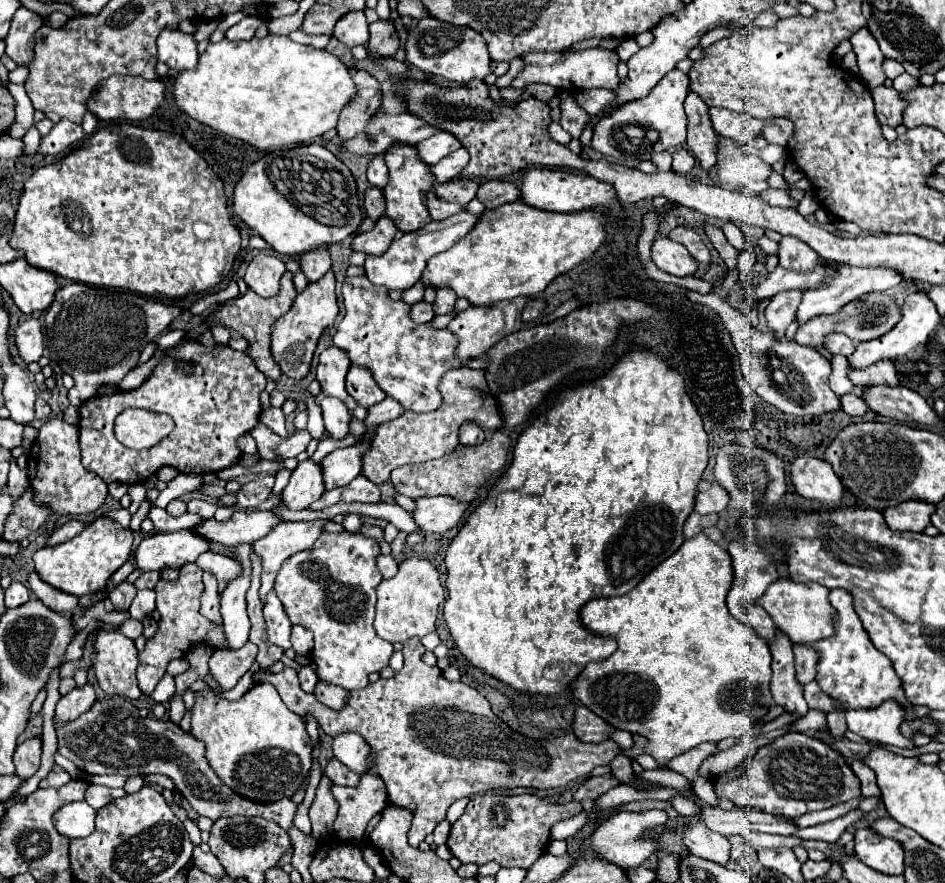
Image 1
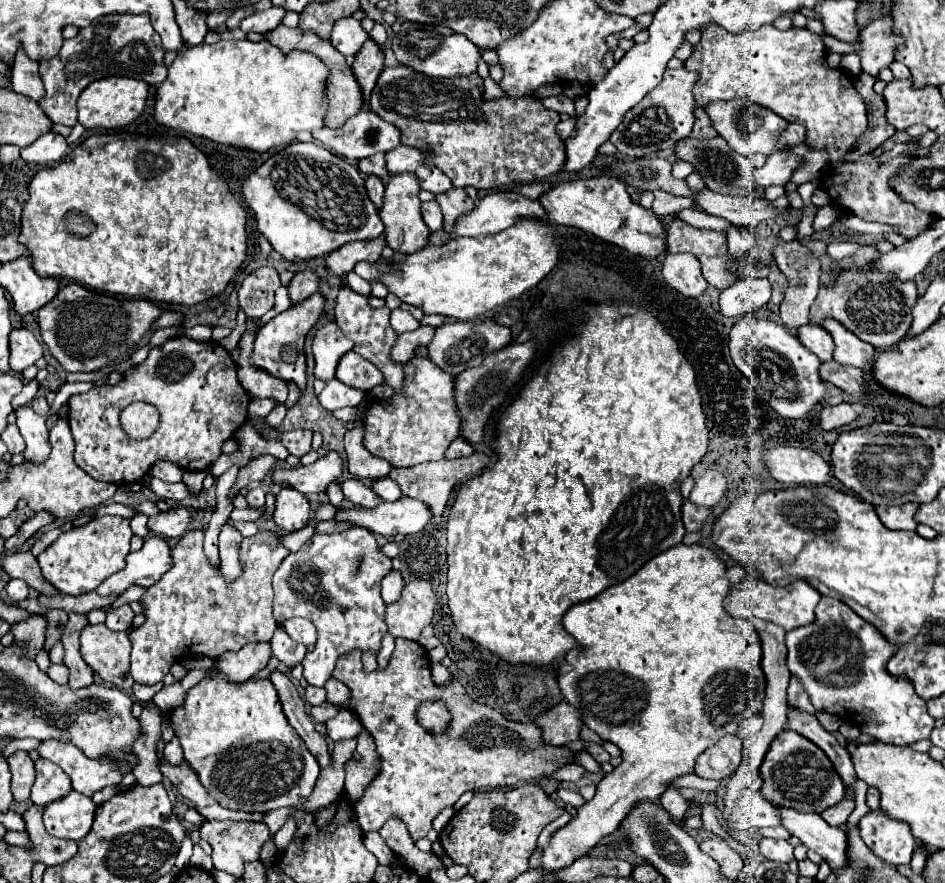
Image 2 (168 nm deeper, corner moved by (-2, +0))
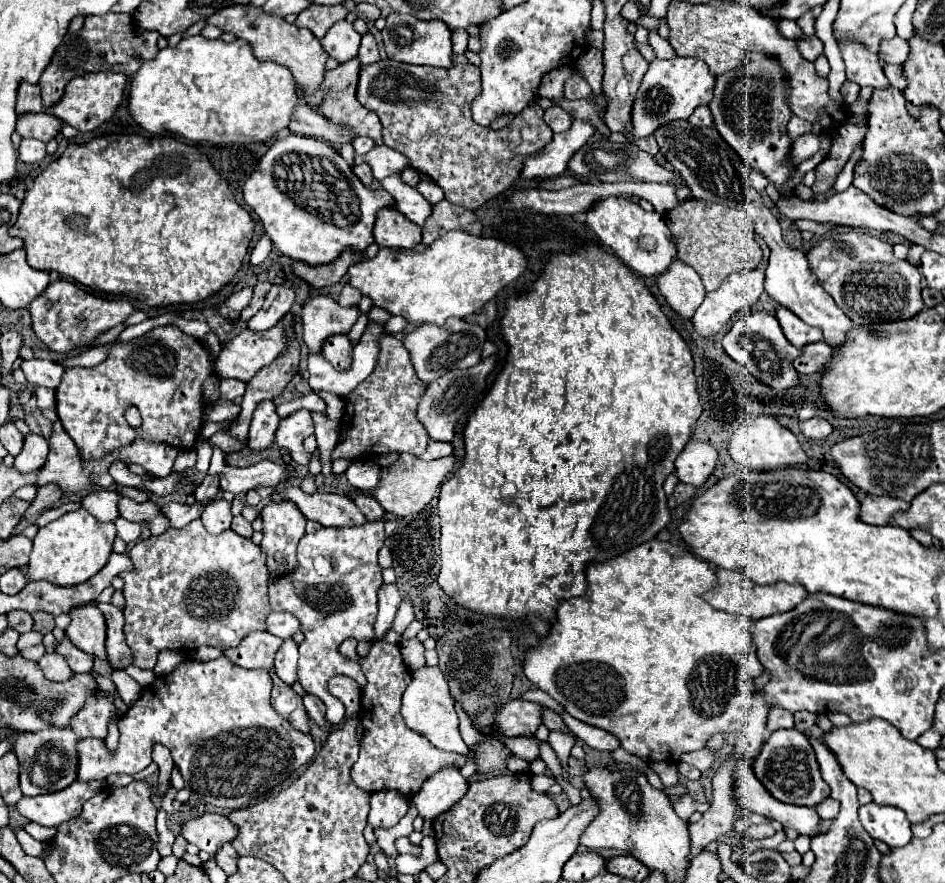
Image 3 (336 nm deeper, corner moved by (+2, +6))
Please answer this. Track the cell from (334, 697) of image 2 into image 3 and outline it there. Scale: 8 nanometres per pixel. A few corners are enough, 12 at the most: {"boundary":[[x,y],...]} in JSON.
{"boundary":[[346,675],[329,679],[329,691],[345,705],[343,723],[361,708],[359,686]]}

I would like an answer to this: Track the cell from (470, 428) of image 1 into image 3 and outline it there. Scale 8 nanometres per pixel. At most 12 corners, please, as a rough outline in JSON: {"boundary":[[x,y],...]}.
{"boundary":[[431,441],[419,459],[439,459],[451,455],[451,443]]}

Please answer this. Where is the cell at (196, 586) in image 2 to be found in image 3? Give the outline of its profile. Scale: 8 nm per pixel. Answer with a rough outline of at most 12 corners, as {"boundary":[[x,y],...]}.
{"boundary":[[195,519],[135,543],[123,633],[237,647],[271,613],[261,547]]}

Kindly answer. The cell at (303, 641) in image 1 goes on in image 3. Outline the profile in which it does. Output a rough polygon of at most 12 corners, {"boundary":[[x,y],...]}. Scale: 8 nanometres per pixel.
{"boundary":[[269,613],[267,631],[289,639],[299,631],[291,613]]}

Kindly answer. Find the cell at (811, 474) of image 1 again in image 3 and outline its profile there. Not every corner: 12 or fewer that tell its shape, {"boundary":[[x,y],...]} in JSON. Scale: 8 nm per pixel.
{"boundary":[[771,415],[743,421],[729,457],[753,471],[805,467],[797,437]]}

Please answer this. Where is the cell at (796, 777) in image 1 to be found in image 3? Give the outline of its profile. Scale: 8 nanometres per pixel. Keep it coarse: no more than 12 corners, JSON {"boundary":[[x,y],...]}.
{"boundary":[[797,729],[771,733],[755,777],[783,803],[829,797],[815,751]]}

